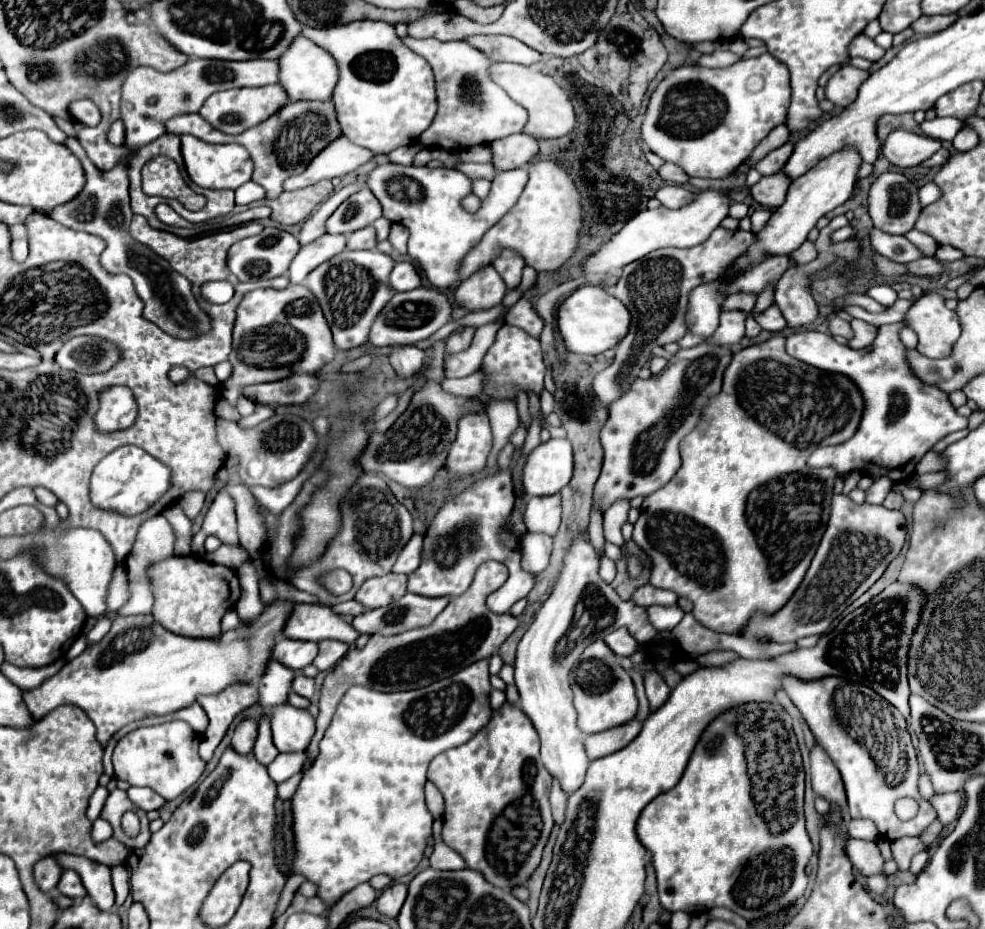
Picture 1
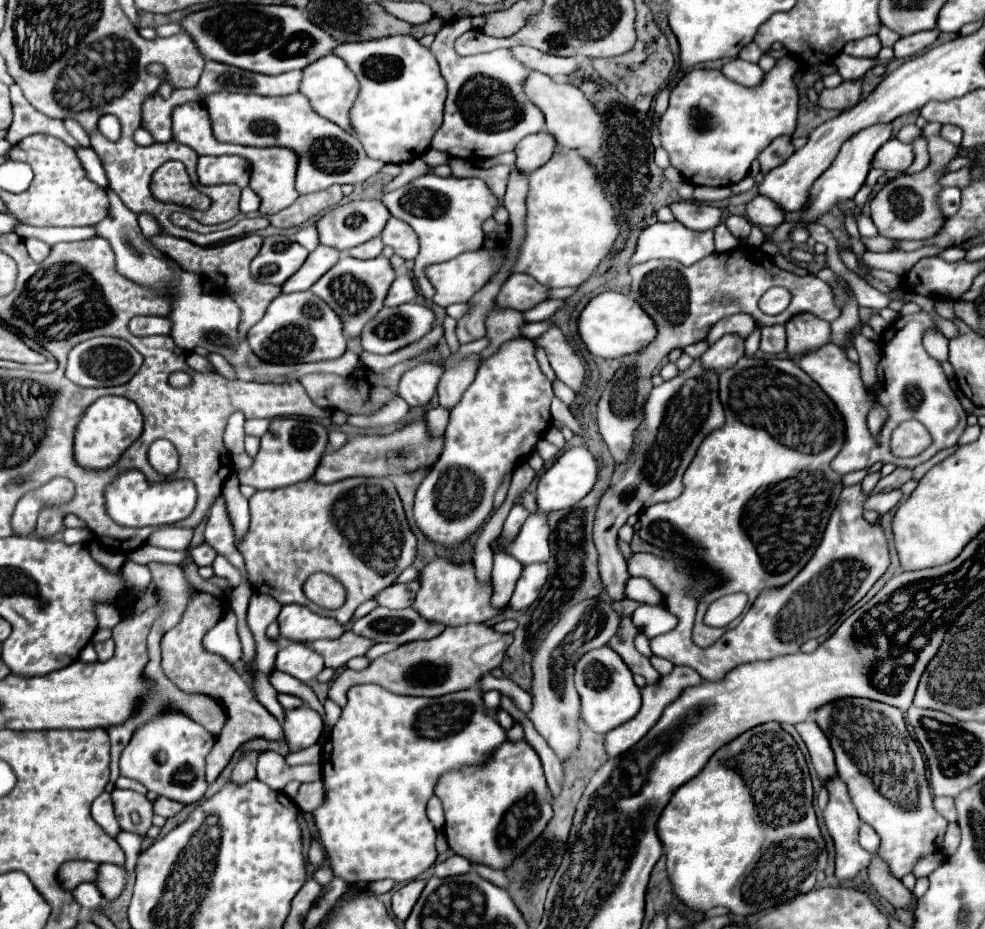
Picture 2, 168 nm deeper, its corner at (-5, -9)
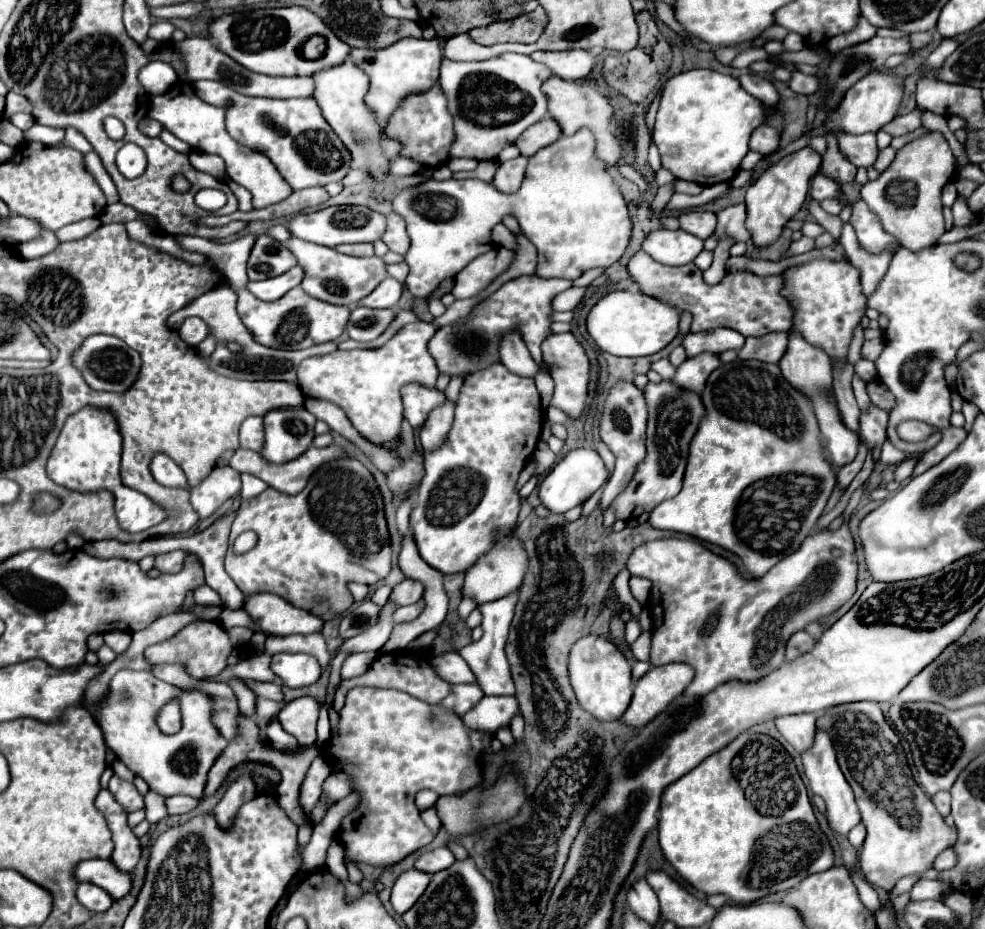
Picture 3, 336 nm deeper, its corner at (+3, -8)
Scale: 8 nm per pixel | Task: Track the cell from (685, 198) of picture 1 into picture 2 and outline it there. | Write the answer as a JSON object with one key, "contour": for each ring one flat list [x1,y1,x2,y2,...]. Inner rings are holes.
{"contour":[[678,201,670,205,670,211,682,225,694,231,708,231,720,223,720,209,706,203]]}

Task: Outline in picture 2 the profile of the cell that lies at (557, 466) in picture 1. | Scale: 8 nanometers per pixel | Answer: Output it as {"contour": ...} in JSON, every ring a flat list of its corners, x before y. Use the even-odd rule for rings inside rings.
{"contour":[[572,447,566,449,556,463,540,475,538,479,538,491,536,491,536,505,538,511,542,513,550,513,556,509,566,509,572,507,574,503,578,503,584,495,590,493,590,489,596,483,596,473,598,473,598,465,594,461,594,457,588,453,588,449,584,447]]}

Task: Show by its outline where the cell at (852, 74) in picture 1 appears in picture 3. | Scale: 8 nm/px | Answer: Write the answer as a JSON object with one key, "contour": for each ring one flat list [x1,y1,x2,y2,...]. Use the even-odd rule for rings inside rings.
{"contour":[[798,70,792,72,792,78,788,80,788,86,796,92,796,94,814,94,820,90,820,80,816,76,808,76,808,74,802,74]]}

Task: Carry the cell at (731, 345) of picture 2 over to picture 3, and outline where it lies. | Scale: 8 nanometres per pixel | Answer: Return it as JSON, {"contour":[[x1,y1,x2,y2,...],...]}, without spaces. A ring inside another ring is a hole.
{"contour":[[704,352,696,358,688,358,686,362,682,362,676,368,672,384,676,384,678,388,688,388,692,392,700,392,706,384,706,378,710,376,710,372,718,366,720,366,718,356,714,356,710,352]]}

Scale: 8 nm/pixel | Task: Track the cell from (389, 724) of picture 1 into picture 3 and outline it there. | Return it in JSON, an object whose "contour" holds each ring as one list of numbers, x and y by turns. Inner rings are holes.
{"contour":[[354,688,346,696,346,704,340,712,338,734,332,736,328,756,348,764,348,774,354,778,354,790,362,792,362,802,342,820,340,840,354,862,366,862,372,866,390,866,412,854,414,850,432,842,432,830,422,822,414,796,422,788,430,788,438,794,456,794,476,786,482,780,478,758,488,752,490,738,486,734,472,734,450,710,440,704,426,704,406,692,380,690,380,688]]}

